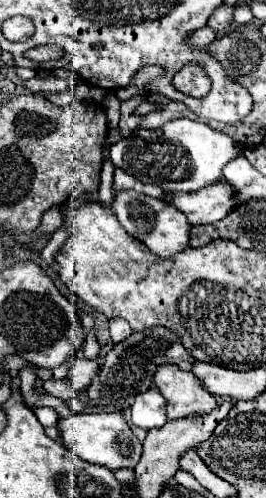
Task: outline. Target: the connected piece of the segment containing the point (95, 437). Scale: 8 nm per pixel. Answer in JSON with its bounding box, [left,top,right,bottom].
[58,412,142,472]

